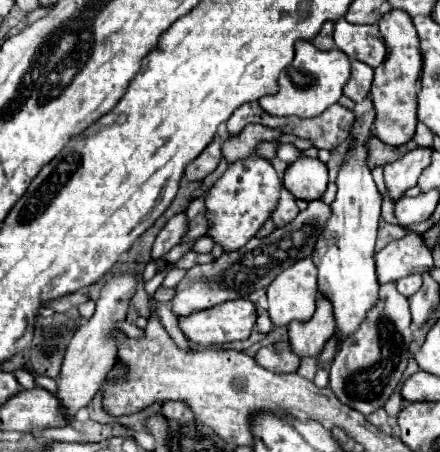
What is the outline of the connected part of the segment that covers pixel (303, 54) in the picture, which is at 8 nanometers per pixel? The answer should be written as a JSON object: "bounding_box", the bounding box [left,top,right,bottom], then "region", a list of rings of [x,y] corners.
{"bounding_box":[258,40,350,118],"region":[[[298,40],[292,64],[280,72],[278,92],[260,98],[258,102],[272,116],[314,118],[338,102],[338,98],[342,96],[342,88],[348,80],[350,80],[350,58],[342,50],[332,48],[324,52],[318,50],[308,40]]]}

